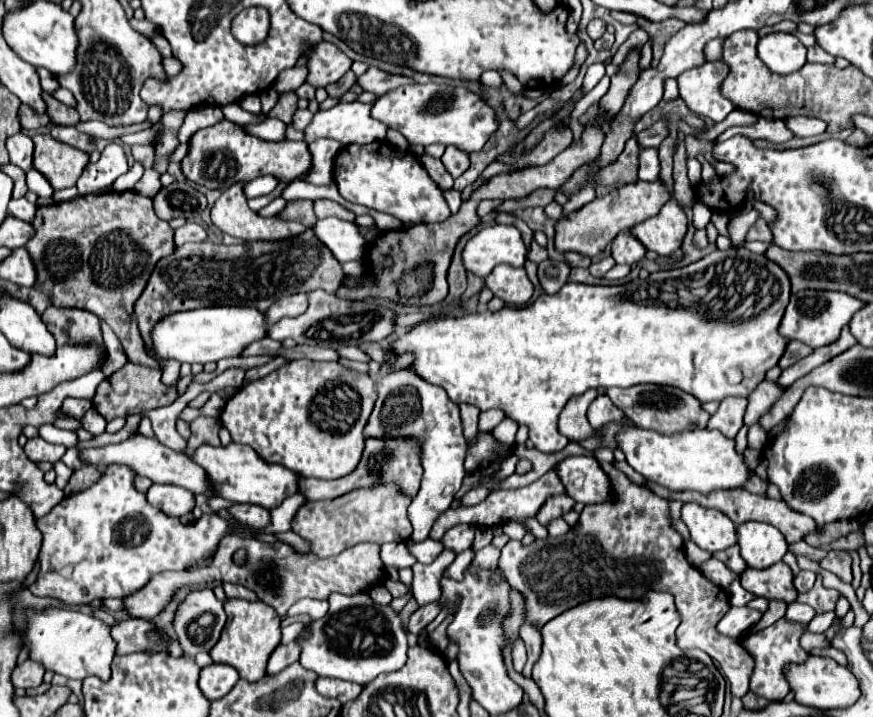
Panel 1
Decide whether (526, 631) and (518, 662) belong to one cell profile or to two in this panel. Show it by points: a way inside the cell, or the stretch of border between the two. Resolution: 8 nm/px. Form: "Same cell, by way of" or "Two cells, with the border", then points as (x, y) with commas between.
Two cells, with the border (520, 638), (523, 640), (523, 643), (525, 644), (527, 654), (527, 662), (525, 663), (522, 672)

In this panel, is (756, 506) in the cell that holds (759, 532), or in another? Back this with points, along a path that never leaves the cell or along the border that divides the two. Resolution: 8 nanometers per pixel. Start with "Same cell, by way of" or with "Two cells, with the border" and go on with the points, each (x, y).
Two cells, with the border (736, 526), (749, 521), (769, 523), (769, 525), (776, 527), (783, 534), (788, 545)

